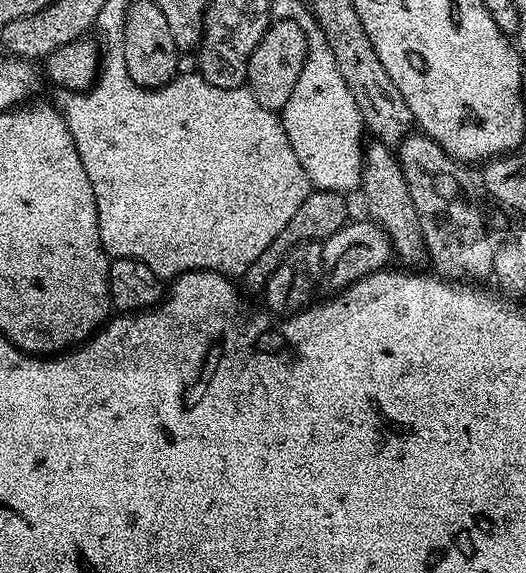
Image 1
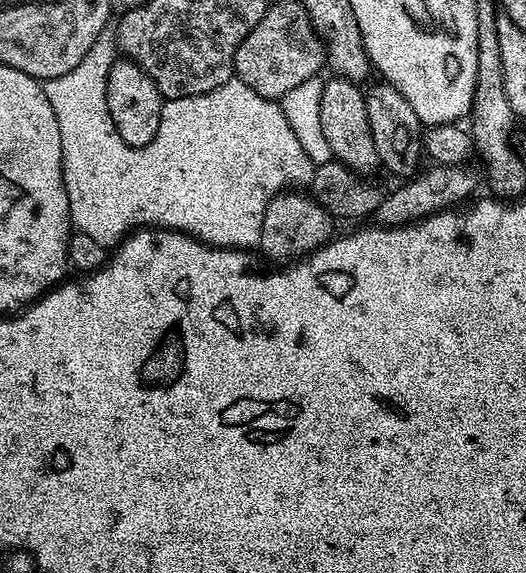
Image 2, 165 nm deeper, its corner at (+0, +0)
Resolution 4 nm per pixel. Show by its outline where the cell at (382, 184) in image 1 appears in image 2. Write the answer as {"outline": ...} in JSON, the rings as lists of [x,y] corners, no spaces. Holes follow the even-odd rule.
{"outline":[[[343,78],[335,82],[336,89],[333,92],[331,89],[324,112],[328,145],[333,153],[336,151],[335,159],[361,174],[381,171],[384,168],[384,147],[380,144],[374,108],[369,97],[360,89],[363,87],[359,83],[349,82]]]}

